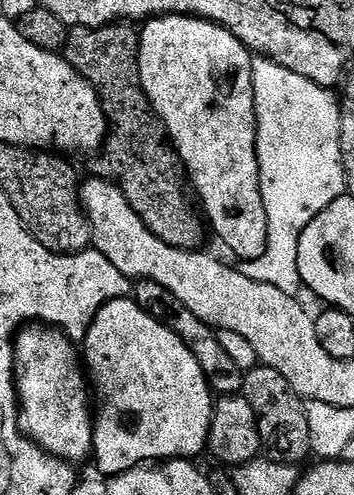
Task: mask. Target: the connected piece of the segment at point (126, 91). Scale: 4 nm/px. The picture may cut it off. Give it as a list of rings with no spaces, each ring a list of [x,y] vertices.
[[[132,23],[103,25],[101,29],[69,28],[68,41],[62,50],[63,57],[81,73],[96,89],[100,100],[104,102],[104,114],[108,120],[108,140],[104,142],[102,152],[95,158],[92,173],[104,181],[112,181],[126,195],[130,207],[138,211],[142,223],[162,239],[162,243],[170,243],[170,247],[199,250],[204,241],[206,225],[194,204],[193,198],[184,194],[186,189],[186,173],[180,159],[168,139],[168,132],[160,117],[152,109],[152,100],[146,95],[140,78],[140,35],[137,26]]]

